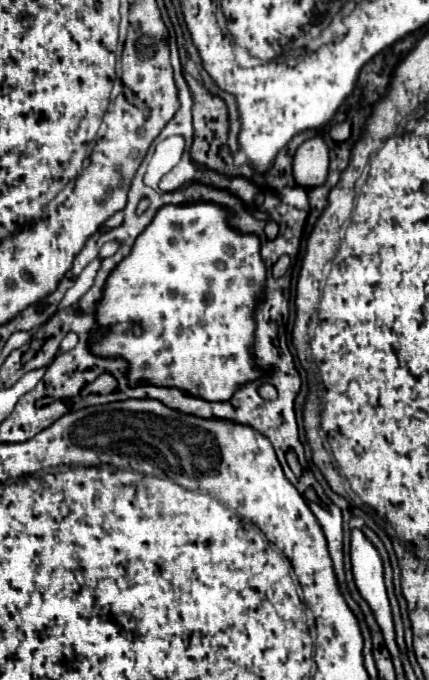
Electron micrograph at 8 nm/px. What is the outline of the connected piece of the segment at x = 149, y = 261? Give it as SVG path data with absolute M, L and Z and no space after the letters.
M192 204L192 206L164 206L158 210L158 214L154 216L154 220L146 226L146 230L136 238L136 244L132 246L132 252L114 268L114 272L110 274L106 288L104 288L104 296L98 302L98 310L96 310L96 318L100 324L100 330L94 332L94 340L92 340L92 352L98 356L124 356L130 364L130 372L128 372L128 380L132 386L136 386L140 380L148 382L148 384L156 384L156 386L176 386L192 396L200 396L204 400L210 402L224 402L228 398L232 398L234 390L250 380L256 380L262 372L258 368L254 368L254 358L248 352L248 348L252 346L252 336L254 336L254 302L258 302L262 298L262 290L264 290L264 280L266 280L266 268L264 262L260 258L260 240L254 234L238 234L234 232L228 222L226 222L226 210L216 206L216 204Z

